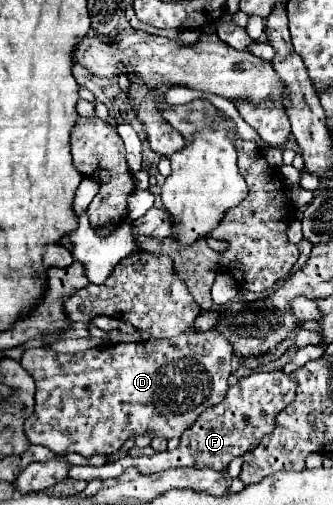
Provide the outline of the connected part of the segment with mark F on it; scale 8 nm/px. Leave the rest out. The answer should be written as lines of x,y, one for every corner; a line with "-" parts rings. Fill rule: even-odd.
282,370
252,374
230,386
226,398
218,406
210,406
210,410
204,410
198,422
190,430
186,430
186,434
182,434
180,446
176,450
172,452
166,450
162,454
142,456
142,458
122,456
104,466
72,466
70,478
86,482
90,482
92,478
106,480
120,476
130,466
136,466
142,474
154,474
166,468
212,468
222,472
236,456
244,456
246,452
254,450
260,438
274,430
276,414
284,410
294,400
294,396
296,396
296,384

